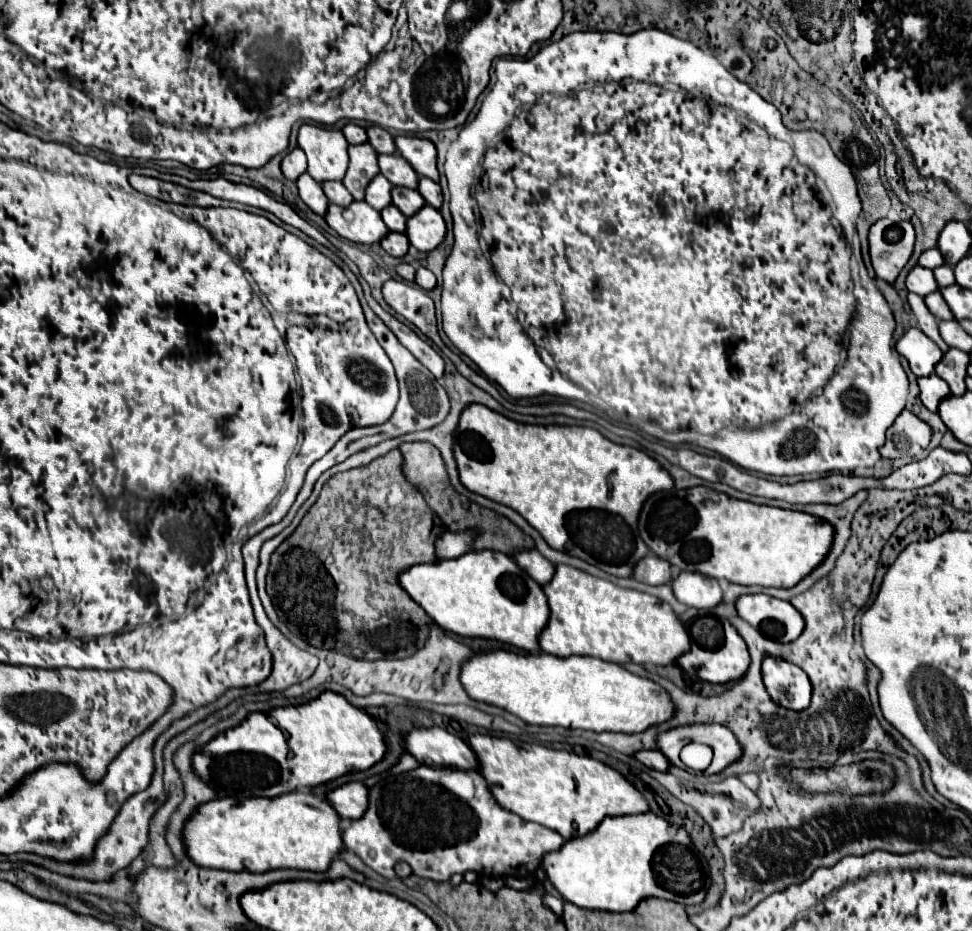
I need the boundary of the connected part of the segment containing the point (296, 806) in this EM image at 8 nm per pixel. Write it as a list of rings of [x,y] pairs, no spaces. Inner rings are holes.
[[[291,792],[277,798],[243,798],[239,802],[233,798],[221,798],[197,808],[195,816],[185,826],[185,844],[191,860],[203,868],[219,868],[229,872],[269,872],[279,868],[325,872],[329,870],[333,858],[345,850],[339,820],[337,810],[327,800],[321,800],[311,792]]]

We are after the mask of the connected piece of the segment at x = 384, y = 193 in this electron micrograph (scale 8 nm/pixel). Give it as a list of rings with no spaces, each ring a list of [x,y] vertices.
[[[377,174],[371,184],[367,186],[365,192],[365,200],[375,208],[375,210],[383,210],[385,206],[391,204],[391,184],[383,174]]]

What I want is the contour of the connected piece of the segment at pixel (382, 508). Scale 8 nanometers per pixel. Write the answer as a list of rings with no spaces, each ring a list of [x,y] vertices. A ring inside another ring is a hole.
[[[391,450],[367,466],[331,476],[295,532],[271,554],[267,594],[281,622],[307,644],[367,660],[407,658],[425,646],[433,620],[399,586],[399,574],[415,564],[437,562],[433,510],[421,492],[405,480],[401,466],[403,454]],[[393,480],[405,486],[407,498],[403,510],[393,510],[383,502],[383,488]]]

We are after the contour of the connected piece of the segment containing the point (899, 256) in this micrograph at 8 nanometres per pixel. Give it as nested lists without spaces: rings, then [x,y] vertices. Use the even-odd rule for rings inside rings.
[[[881,218],[879,222],[875,222],[869,230],[869,252],[871,252],[871,264],[877,278],[893,284],[899,272],[903,270],[903,266],[909,262],[913,254],[913,244],[915,244],[915,230],[907,220],[895,222],[889,218]]]

